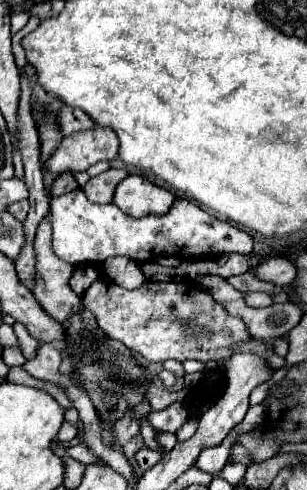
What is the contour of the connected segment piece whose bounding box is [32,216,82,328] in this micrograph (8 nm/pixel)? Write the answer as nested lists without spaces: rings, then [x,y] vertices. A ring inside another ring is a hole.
[[[48,216],[40,222],[38,232],[36,232],[36,242],[34,242],[34,250],[36,250],[36,286],[34,286],[34,296],[36,300],[42,304],[42,308],[50,314],[58,322],[70,326],[69,317],[76,314],[76,310],[82,310],[82,296],[74,294],[68,286],[70,274],[72,274],[72,266],[68,262],[62,262],[54,252],[52,252],[52,232],[50,232],[50,222]]]

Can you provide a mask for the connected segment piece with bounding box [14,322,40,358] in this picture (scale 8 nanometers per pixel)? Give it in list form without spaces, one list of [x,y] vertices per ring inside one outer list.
[[[20,322],[14,324],[14,332],[16,332],[18,340],[20,340],[20,346],[22,346],[22,354],[24,354],[24,358],[32,358],[32,354],[36,354],[36,346],[40,346],[40,344],[38,344],[32,336],[26,334],[26,330],[24,330],[24,326],[22,326]]]

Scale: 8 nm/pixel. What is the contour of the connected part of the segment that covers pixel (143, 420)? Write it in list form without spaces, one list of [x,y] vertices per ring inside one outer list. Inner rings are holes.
[[[147,415],[138,419],[140,422],[140,432],[144,440],[144,444],[151,448],[157,449],[161,454],[166,454],[167,452],[162,452],[160,450],[156,440],[155,440],[155,430],[148,424]]]

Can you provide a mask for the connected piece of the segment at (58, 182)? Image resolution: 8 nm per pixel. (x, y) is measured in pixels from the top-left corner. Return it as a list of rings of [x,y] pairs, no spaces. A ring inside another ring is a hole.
[[[64,172],[64,174],[60,174],[54,182],[52,182],[52,186],[50,186],[50,196],[62,196],[62,194],[66,194],[66,192],[70,192],[70,190],[76,190],[78,188],[78,182],[74,180],[74,176],[72,176],[72,172]]]

